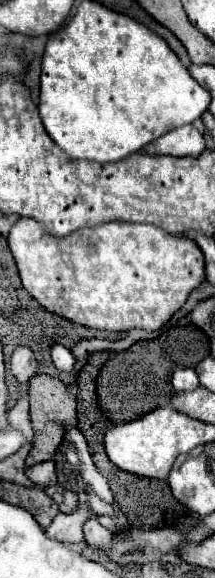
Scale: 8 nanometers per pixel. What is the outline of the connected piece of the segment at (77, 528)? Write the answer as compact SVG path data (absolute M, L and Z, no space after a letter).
M80 504L74 512L70 514L58 514L52 524L46 528L46 534L58 542L80 542L84 540L82 526L86 518L94 518L94 512L90 510L88 504Z

